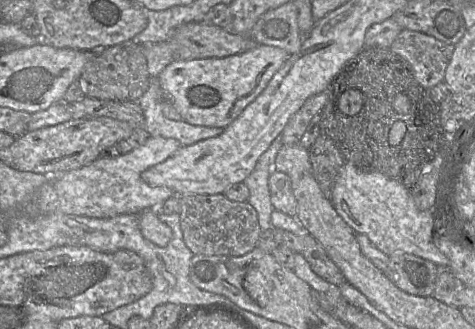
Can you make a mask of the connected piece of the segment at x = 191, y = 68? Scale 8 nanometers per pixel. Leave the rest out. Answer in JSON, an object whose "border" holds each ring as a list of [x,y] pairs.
{"border":[[[258,44],[224,58],[175,60],[159,74],[163,99],[170,101],[181,120],[198,126],[226,128],[267,87],[291,54],[284,49]]]}

